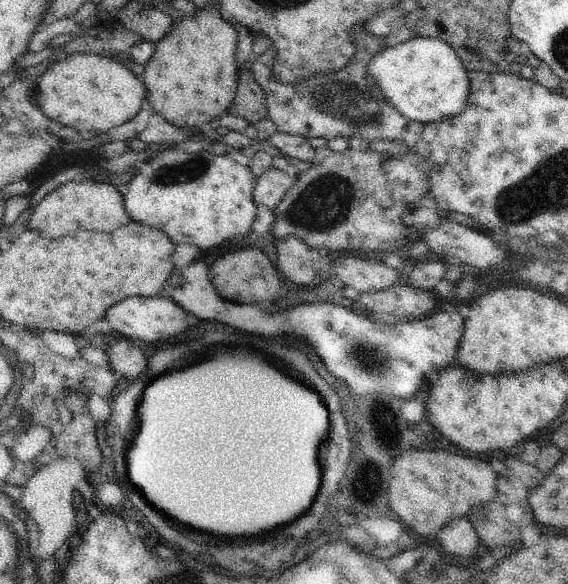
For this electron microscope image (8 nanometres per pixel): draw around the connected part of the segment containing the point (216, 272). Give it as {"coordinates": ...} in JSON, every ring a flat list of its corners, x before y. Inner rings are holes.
{"coordinates":[[247,246,220,257,209,267,209,274,216,292,233,303,252,304,266,300,272,294,281,294,282,285,276,268,268,256,256,247]]}

